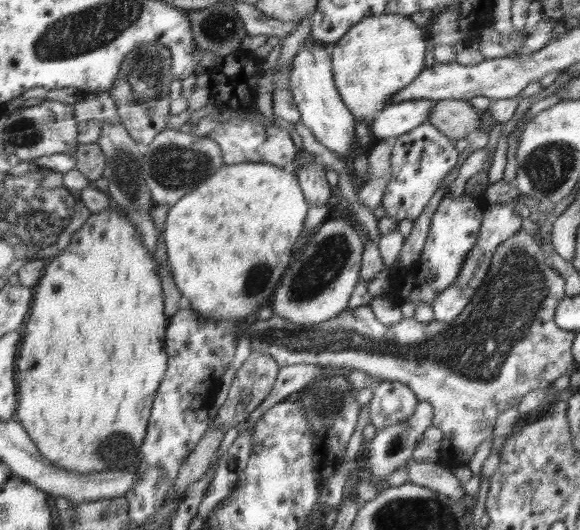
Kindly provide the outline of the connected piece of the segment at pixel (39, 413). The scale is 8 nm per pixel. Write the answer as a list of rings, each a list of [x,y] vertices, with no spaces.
[[[112,206],[90,216],[76,236],[71,237],[70,245],[49,262],[45,274],[41,276],[34,287],[31,310],[23,324],[23,345],[21,353],[19,353],[19,393],[16,419],[23,425],[40,453],[51,463],[69,472],[97,474],[129,470],[134,467],[135,457],[138,457],[139,449],[142,449],[153,399],[155,399],[161,379],[165,376],[168,361],[164,341],[169,318],[165,316],[163,291],[159,276],[154,269],[155,265],[155,260],[149,255],[147,247],[143,245],[143,239],[139,235],[139,231],[135,229],[135,225]]]

